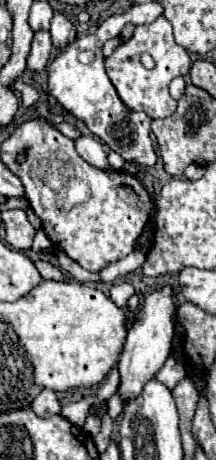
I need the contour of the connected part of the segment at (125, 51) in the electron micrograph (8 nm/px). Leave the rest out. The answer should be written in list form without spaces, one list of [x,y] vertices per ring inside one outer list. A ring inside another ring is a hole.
[[[157,17],[149,25],[137,25],[133,37],[121,43],[105,59],[107,75],[115,85],[119,97],[125,101],[125,105],[129,105],[129,109],[133,111],[145,111],[151,119],[169,117],[169,113],[173,113],[173,109],[177,107],[177,101],[169,95],[169,83],[177,75],[187,75],[189,65],[191,65],[191,57],[185,49],[181,49],[173,41],[173,27],[169,25],[169,21],[165,21],[165,17]],[[143,53],[149,53],[155,61],[155,67],[151,71],[141,67]]]

